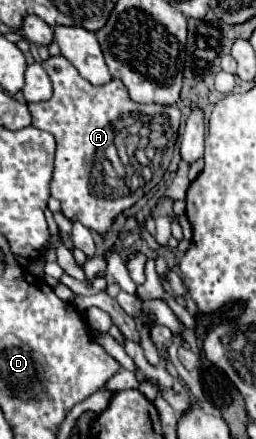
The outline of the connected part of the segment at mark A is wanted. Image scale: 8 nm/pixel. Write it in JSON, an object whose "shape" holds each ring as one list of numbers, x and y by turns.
{"shape":[[50,56,42,66,52,80,54,94,46,102,28,104,28,110,32,114,32,126,50,132,56,140,54,176,50,186,52,196,60,200,66,218,78,220,92,232,106,236,112,230,116,216,134,206,162,180,174,152,180,110,178,106,136,104,130,100,126,86,116,78,106,86,92,86,64,56]]}

